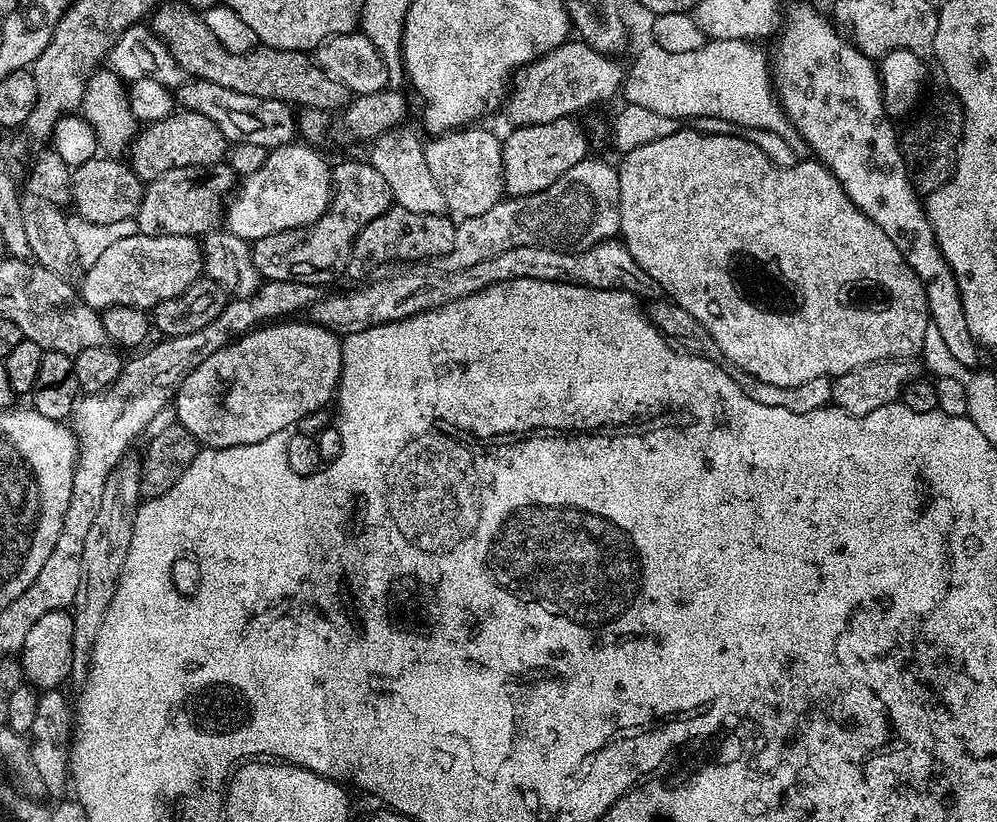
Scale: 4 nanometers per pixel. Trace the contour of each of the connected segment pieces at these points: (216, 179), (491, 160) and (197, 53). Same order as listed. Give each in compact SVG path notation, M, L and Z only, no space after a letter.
M224 162L199 170L175 168L162 174L145 187L144 197L134 217L137 233L141 236L159 234L203 237L219 225L216 224L219 220L221 223L222 205L229 193L233 191L237 180L236 173Z
M484 126L458 128L442 136L433 136L424 144L430 178L434 178L438 190L442 190L448 212L456 218L486 214L486 210L490 210L490 206L497 204L505 195L502 166L504 145L499 135L496 137L490 129L480 127Z
M184 2L184 4L164 4L161 3L159 7L151 13L150 16L150 27L156 36L166 47L170 50L170 54L174 54L174 58L178 62L178 66L182 66L184 72L189 74L198 80L205 80L206 82L214 82L218 86L226 86L226 90L238 90L238 94L254 94L254 98L270 98L271 100L280 100L283 104L289 106L299 106L300 108L317 108L318 110L325 112L327 114L332 114L337 108L337 110L343 109L345 105L349 103L350 93L348 87L342 82L338 82L334 78L330 78L330 74L326 74L326 70L322 70L316 64L315 59L308 52L291 52L290 50L282 50L281 48L270 48L267 46L255 46L249 52L231 52L222 41L216 37L216 32L203 20L201 13L197 9L193 8L191 3Z

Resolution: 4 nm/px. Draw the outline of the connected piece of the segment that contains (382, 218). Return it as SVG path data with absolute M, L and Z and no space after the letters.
M393 206L390 210L386 210L386 214L378 214L378 218L374 218L374 222L368 223L367 226L362 226L362 230L358 234L358 238L354 238L354 246L350 250L350 258L348 259L348 271L346 273L347 279L352 279L352 282L364 282L369 279L367 277L371 272L379 270L383 264L392 264L395 260L436 260L439 261L441 258L448 256L450 250L454 250L454 234L456 233L456 224L454 223L451 215L445 214L439 216L438 214L414 214L414 210L406 210L399 206Z

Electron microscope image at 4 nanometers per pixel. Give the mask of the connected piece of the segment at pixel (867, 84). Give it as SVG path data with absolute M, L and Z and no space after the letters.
M796 4L790 8L787 9L778 32L780 41L776 44L776 53L773 51L770 56L776 97L780 100L784 113L802 134L802 138L806 138L812 156L836 175L850 202L854 202L854 206L858 206L858 210L862 210L862 214L866 214L870 222L882 226L894 246L898 246L906 262L924 283L930 323L938 326L938 334L942 334L950 354L954 354L954 358L962 362L962 366L975 369L979 365L976 363L980 360L981 349L966 326L966 310L962 310L958 284L946 258L942 258L942 250L936 241L932 223L928 220L925 205L921 197L920 200L916 197L917 189L904 162L904 154L898 143L898 132L892 129L893 121L884 109L880 73L873 57L860 51L847 35L839 36L836 33L837 25L827 15L824 17L818 9L811 8L808 4Z

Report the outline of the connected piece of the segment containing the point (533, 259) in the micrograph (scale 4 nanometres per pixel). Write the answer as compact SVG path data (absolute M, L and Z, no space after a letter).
M613 238L611 240L603 240L600 244L590 246L590 250L585 252L564 252L560 248L543 248L542 246L514 246L514 250L502 250L502 254L497 254L495 258L486 258L486 262L478 262L475 266L468 266L466 270L454 270L453 272L445 272L443 270L437 270L437 272L400 272L397 276L388 276L385 280L378 280L374 284L373 282L367 283L365 286L352 286L349 292L336 292L333 296L328 294L321 295L319 300L312 303L312 307L307 309L306 316L309 321L318 326L322 326L326 330L335 332L341 337L349 336L352 332L361 332L367 328L373 328L379 324L389 324L395 320L405 320L411 316L417 316L419 312L426 312L429 308L441 308L443 304L449 304L454 302L458 298L470 298L470 294L478 294L478 290L486 290L490 286L495 284L501 284L502 282L510 282L514 278L534 278L535 280L541 280L542 282L562 282L563 284L581 284L587 288L613 288L619 292L630 292L637 298L645 298L644 296L652 296L648 298L656 298L661 295L660 284L654 282L654 278L650 278L650 274L646 274L646 270L642 270L642 266L638 266L638 262L634 262L634 258L630 254L630 250L619 239Z

